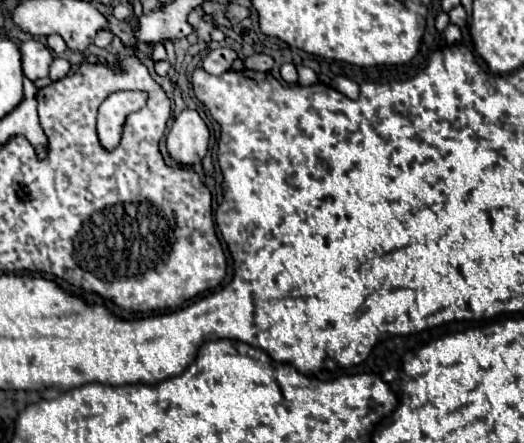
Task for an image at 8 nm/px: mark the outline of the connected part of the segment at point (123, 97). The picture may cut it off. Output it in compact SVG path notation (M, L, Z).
M125 91L110 94L98 110L98 138L104 150L114 150L122 140L122 126L134 110L140 110L146 104L147 93Z

